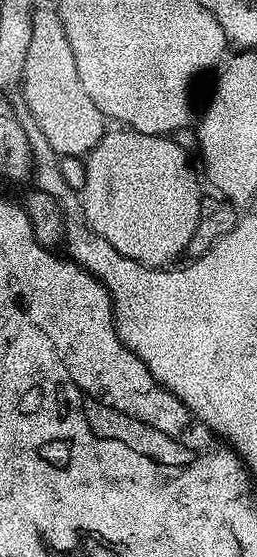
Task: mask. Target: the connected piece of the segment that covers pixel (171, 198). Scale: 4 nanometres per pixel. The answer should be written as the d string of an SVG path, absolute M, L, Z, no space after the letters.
M116 127L107 130L84 159L86 180L80 198L88 225L122 256L155 269L171 266L172 261L183 256L202 222L198 179L187 153L174 141L169 136L142 134Z

